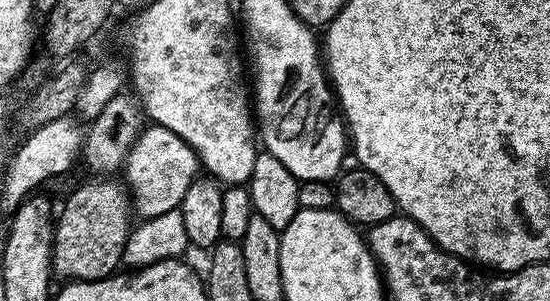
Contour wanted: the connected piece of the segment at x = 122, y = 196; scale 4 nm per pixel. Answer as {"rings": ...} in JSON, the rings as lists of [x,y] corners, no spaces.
{"rings":[[[91,177],[88,183],[83,183],[67,200],[63,203],[63,212],[58,212],[57,222],[53,227],[53,246],[51,249],[51,265],[56,276],[59,275],[63,278],[63,281],[94,281],[96,279],[105,279],[109,275],[114,275],[120,270],[122,259],[122,251],[125,249],[128,236],[132,234],[133,224],[131,225],[131,219],[133,220],[133,204],[129,198],[129,192],[122,182],[119,183],[115,180],[115,177]]]}

